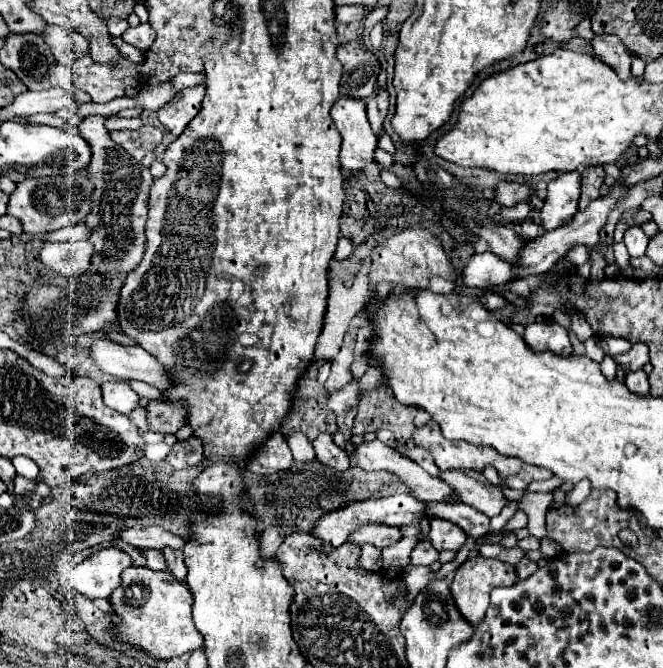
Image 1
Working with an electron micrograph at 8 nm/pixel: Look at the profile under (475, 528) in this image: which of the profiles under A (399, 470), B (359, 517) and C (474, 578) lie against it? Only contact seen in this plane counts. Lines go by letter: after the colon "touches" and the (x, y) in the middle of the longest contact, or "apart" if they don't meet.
A: touches (440, 500)
B: touches (426, 512)
C: apart

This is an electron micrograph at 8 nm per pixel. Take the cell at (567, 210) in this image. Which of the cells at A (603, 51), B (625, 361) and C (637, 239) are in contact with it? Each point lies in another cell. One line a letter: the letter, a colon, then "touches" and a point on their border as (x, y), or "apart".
A: apart
B: apart
C: apart

